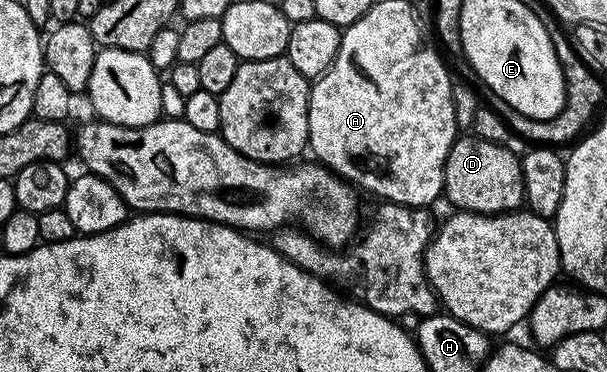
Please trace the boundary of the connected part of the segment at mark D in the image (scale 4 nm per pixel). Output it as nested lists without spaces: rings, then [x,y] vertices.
[[[475,137],[457,138],[448,150],[444,162],[443,194],[453,203],[453,208],[462,211],[473,211],[479,215],[502,215],[505,211],[515,211],[524,203],[524,182],[522,181],[521,156],[515,155],[512,147],[504,147],[500,143],[491,143]]]

